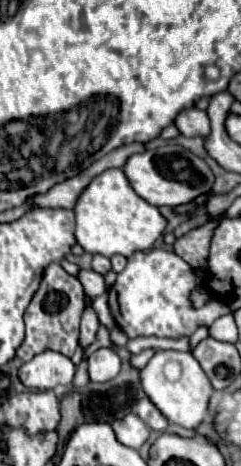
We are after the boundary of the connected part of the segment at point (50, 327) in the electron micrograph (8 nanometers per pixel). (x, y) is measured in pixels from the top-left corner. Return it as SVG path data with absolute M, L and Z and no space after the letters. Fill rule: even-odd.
M52 263L46 271L44 271L44 279L40 283L40 289L36 291L36 295L30 301L30 307L26 309L24 321L26 321L26 339L22 343L22 347L16 353L18 363L28 363L34 355L42 353L42 351L58 351L66 357L72 357L76 347L78 347L78 325L80 325L80 317L84 311L84 289L82 283L68 275L60 263Z

